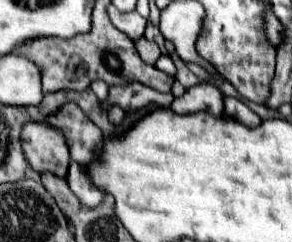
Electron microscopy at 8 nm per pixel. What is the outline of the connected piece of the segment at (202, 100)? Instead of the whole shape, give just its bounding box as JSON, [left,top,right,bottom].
[171,83,223,115]

